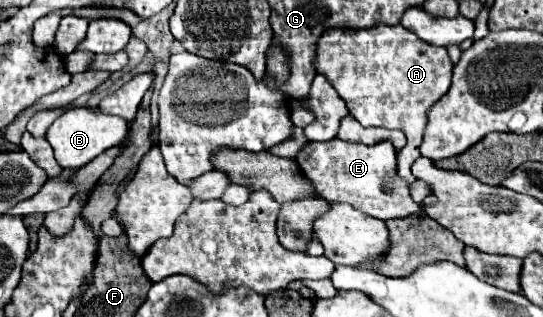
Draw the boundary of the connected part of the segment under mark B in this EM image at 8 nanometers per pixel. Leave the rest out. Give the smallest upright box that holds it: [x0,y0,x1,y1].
[46,107,128,169]

